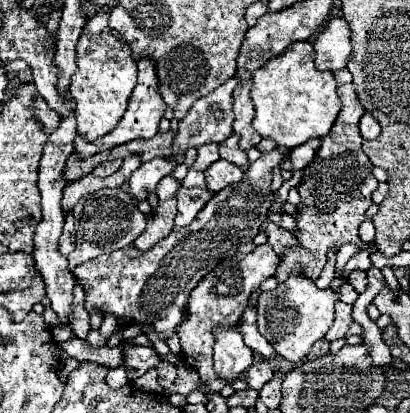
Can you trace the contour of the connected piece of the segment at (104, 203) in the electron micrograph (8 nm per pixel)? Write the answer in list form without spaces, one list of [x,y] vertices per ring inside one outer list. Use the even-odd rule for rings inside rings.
[[[103,188],[81,198],[75,208],[85,208],[85,222],[77,222],[77,230],[79,234],[85,234],[85,240],[83,244],[77,244],[77,248],[67,256],[71,272],[79,262],[87,262],[99,256],[99,252],[111,252],[111,248],[123,248],[131,244],[147,226],[145,214],[137,210],[137,200],[131,198],[123,188]]]

